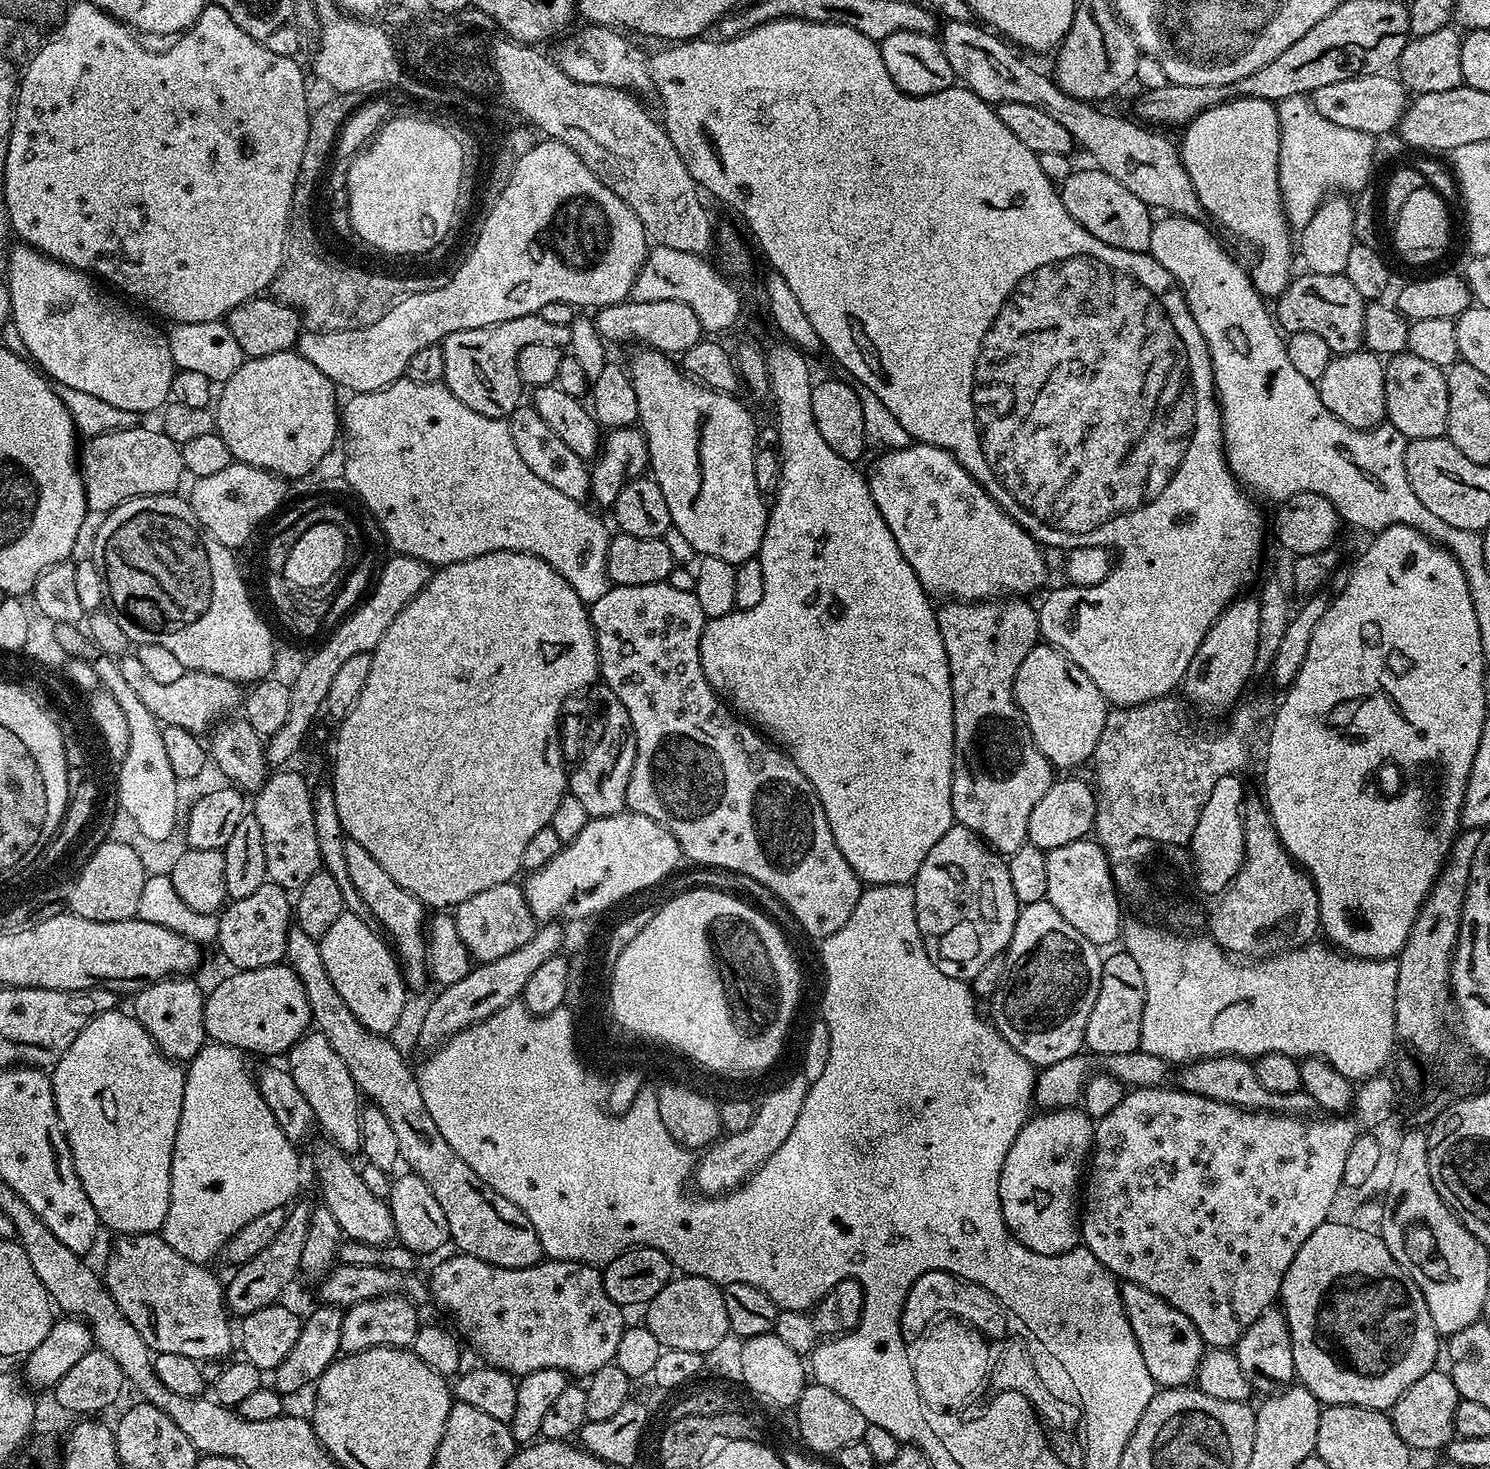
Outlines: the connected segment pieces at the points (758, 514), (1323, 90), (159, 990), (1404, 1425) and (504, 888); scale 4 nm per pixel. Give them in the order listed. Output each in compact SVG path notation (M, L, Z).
M647 346L639 349L640 353L632 360L630 375L634 394L638 394L638 427L644 433L644 441L648 443L648 463L650 465L651 479L658 482L663 496L666 497L666 506L670 506L670 518L672 528L680 531L680 536L696 551L700 556L713 556L722 558L726 562L737 565L744 560L753 559L760 551L760 544L764 541L764 531L768 525L769 505L765 497L760 495L758 482L754 482L754 454L756 453L756 433L758 423L754 417L748 413L748 408L742 401L736 400L735 395L727 392L715 392L713 388L708 388L705 384L692 379L679 363L676 364L671 355L666 352L657 352L654 348Z
M1377 74L1375 76L1355 76L1346 78L1342 82L1329 82L1326 86L1318 86L1318 90L1310 93L1310 102L1322 118L1330 118L1338 126L1347 126L1349 130L1362 130L1377 138L1383 137L1383 132L1388 132L1399 125L1400 119L1404 116L1404 109L1410 103L1409 93L1406 91L1399 79L1392 74Z
M192 978L154 980L135 993L131 1011L150 1034L150 1038L169 1060L190 1062L206 1043L204 1035L204 997Z
M1433 1370L1422 1374L1422 1378L1418 1378L1414 1386L1407 1388L1390 1409L1394 1430L1398 1430L1398 1438L1402 1438L1402 1442L1406 1442L1409 1449L1421 1448L1424 1452L1432 1452L1435 1448L1444 1450L1456 1436L1454 1414L1461 1398L1451 1375L1447 1371L1440 1371Z
M516 882L490 886L490 890L474 894L474 898L466 898L466 902L456 905L454 919L458 938L466 942L466 950L473 961L481 964L494 962L494 958L506 958L506 954L518 950L518 946L526 946L526 942L534 938L538 927L524 897L524 889Z

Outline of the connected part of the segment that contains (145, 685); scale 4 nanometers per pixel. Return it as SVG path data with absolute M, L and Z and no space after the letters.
M134 654L121 655L118 663L122 670L122 678L126 678L130 690L134 690L138 698L142 698L146 710L150 710L150 714L154 714L161 725L173 724L182 726L184 730L204 734L225 714L235 713L232 711L235 708L237 711L241 707L242 688L234 680L227 680L209 672L188 670L182 678L177 678L174 682L157 682L156 679L150 678L150 674L146 674L142 662L138 662Z

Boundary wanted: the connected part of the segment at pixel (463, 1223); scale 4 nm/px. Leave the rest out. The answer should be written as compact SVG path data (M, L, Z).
M294 926L288 932L286 963L298 974L306 990L315 1031L322 1033L326 1042L330 1042L330 1046L334 1046L335 1052L342 1058L342 1062L346 1062L346 1070L350 1070L350 1078L354 1078L361 1093L367 1099L369 1096L372 1099L369 1101L375 1107L380 1108L382 1114L386 1114L386 1118L390 1121L390 1127L394 1129L394 1134L398 1138L400 1160L403 1163L408 1163L407 1171L411 1175L422 1178L422 1182L426 1182L426 1186L430 1186L430 1194L434 1194L438 1206L442 1206L442 1211L446 1214L446 1226L451 1243L453 1245L456 1243L460 1247L457 1249L463 1255L473 1256L482 1262L490 1262L499 1268L529 1268L541 1263L545 1259L544 1247L540 1241L540 1235L534 1230L532 1220L526 1218L526 1214L522 1210L518 1210L518 1206L514 1206L514 1202L510 1202L510 1198L502 1198L502 1194L498 1194L493 1188L486 1186L486 1182L482 1182L482 1178L478 1178L478 1174L474 1174L474 1170L470 1170L470 1166L466 1166L466 1162L462 1162L462 1158L454 1150L454 1146L450 1146L450 1142L446 1142L446 1138L442 1138L442 1130L438 1130L438 1126L434 1126L434 1118L430 1118L430 1110L426 1110L426 1102L422 1102L420 1081L414 1068L408 1065L407 1058L388 1041L391 1039L387 1035L366 1030L366 1026L362 1026L362 1022L358 1022L358 1018L354 1018L354 1014L350 1014L350 1006L346 1006L346 1002L342 1002L342 994L338 994L338 990L334 990L334 982L330 982L330 974L326 974L326 966L322 963L320 942L310 938L310 934L306 934L306 930Z

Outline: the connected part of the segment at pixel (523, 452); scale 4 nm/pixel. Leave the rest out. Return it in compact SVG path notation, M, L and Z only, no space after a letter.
M531 406L515 408L508 425L522 462L526 462L526 466L530 466L530 471L538 474L542 482L550 482L550 486L554 486L554 490L561 494L566 494L566 498L580 500L591 497L592 474L589 465L582 458L578 458L578 454L574 454L574 450L570 450L570 446L566 446L566 442L562 442L562 438L558 438L554 430L550 430L550 426L546 426L546 421L543 420L542 414L538 414L536 408Z

